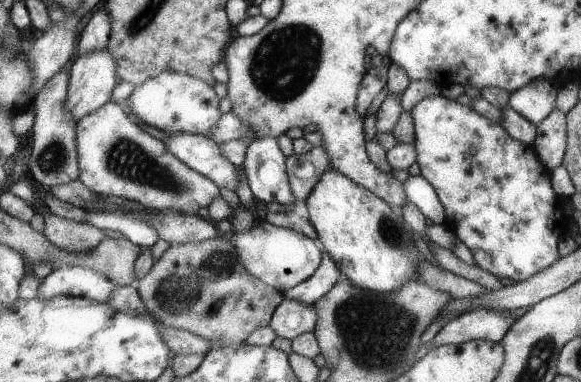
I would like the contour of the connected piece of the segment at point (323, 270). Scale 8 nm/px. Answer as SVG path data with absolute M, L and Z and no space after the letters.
M323 250L321 264L315 272L306 281L300 282L291 289L281 291L282 298L312 304L341 279L343 276L336 262Z

